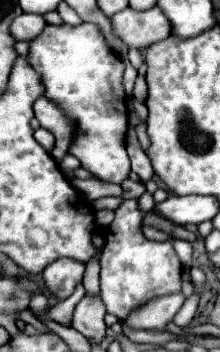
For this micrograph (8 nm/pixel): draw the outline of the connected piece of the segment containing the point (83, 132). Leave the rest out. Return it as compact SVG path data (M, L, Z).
M47 24L43 32L29 40L29 52L27 62L35 72L41 76L41 84L45 88L45 96L61 106L61 110L67 114L73 126L73 140L69 144L69 154L81 160L83 168L91 174L99 176L101 180L125 180L131 172L131 160L125 150L125 138L129 130L129 112L127 112L127 94L123 88L123 72L125 64L123 60L113 54L111 46L107 44L105 36L101 34L101 28L97 24L79 24L79 26L53 26Z

